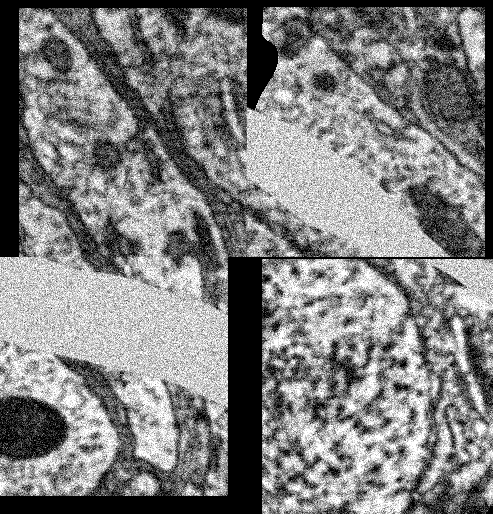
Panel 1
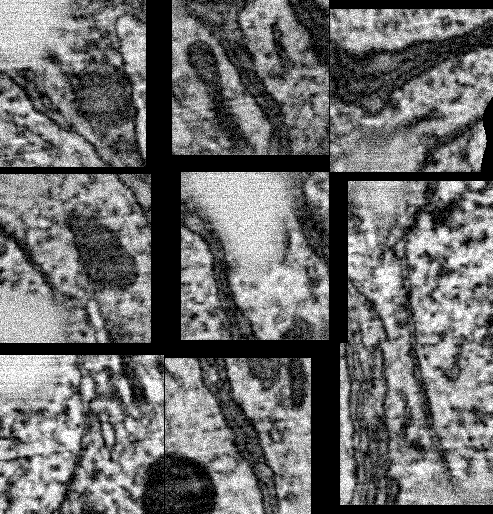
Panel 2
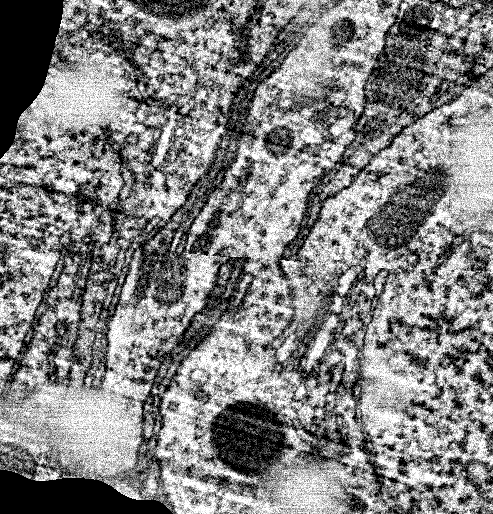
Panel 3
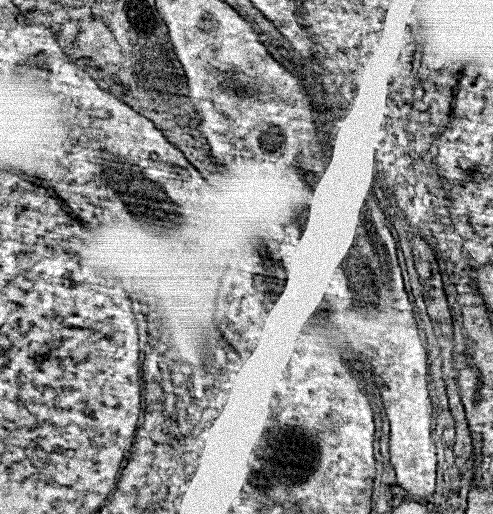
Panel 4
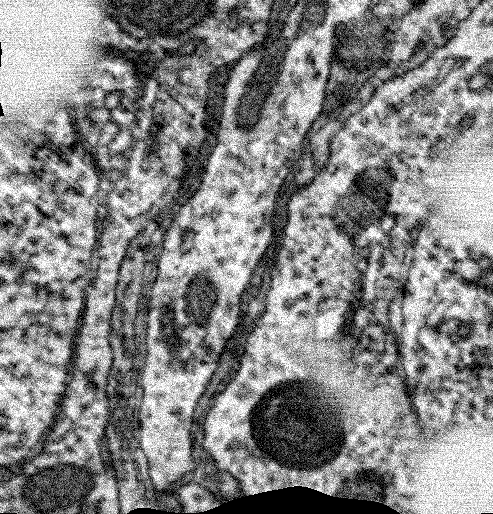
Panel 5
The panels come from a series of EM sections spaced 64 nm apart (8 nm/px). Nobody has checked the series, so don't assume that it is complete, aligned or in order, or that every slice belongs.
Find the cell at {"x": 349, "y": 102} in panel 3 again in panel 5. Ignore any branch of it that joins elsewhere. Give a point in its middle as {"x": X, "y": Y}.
{"x": 274, "y": 94}

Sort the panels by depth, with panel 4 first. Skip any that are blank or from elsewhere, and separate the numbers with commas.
4, 3, 1, 2, 5

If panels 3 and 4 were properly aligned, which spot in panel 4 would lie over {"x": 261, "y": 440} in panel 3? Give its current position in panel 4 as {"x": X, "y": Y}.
{"x": 276, "y": 457}

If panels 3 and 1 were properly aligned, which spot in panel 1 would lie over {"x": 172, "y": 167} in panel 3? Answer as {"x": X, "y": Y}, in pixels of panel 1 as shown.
{"x": 230, "y": 147}

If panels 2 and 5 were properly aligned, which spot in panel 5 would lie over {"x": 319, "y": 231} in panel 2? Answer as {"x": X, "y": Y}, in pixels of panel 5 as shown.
{"x": 179, "y": 179}

